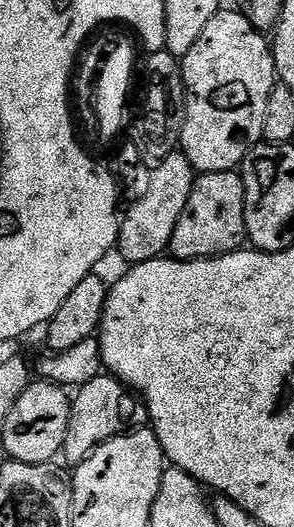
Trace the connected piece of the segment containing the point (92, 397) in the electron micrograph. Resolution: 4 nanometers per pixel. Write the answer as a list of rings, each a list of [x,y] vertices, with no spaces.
[[[100,374],[93,378],[93,382],[85,382],[74,393],[71,402],[69,430],[65,434],[62,459],[67,459],[71,466],[85,462],[85,458],[89,458],[105,441],[113,439],[114,436],[122,436],[128,431],[136,423],[134,420],[138,412],[141,412],[141,408],[137,403],[136,393],[122,384],[116,376]]]

